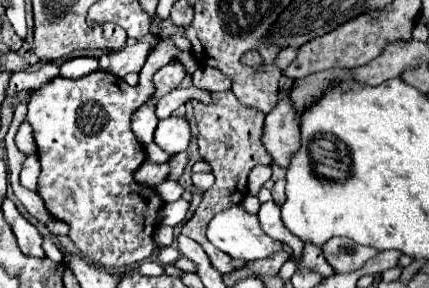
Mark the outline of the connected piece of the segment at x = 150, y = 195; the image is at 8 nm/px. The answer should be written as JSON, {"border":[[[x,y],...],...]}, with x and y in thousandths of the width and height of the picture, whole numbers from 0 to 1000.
{"border":[[[373,139],[373,153],[354,174],[331,236],[331,285],[322,285],[322,299],[294,292],[294,319],[280,306],[280,278],[270,264],[228,243],[182,278],[159,278],[145,264],[121,271],[117,285],[79,313],[70,333],[61,417],[75,431],[98,569],[98,597],[89,618],[89,674],[126,757],[163,778],[159,819],[196,882],[196,896],[219,924],[289,931],[331,910],[364,868],[354,813],[364,785],[364,743],[382,701],[350,646],[326,646],[308,618],[317,583],[340,556],[340,528],[303,451],[303,403],[354,333],[354,264],[401,201],[420,208],[438,257],[452,257],[452,243],[466,229],[448,181],[420,181],[392,139]]]}

